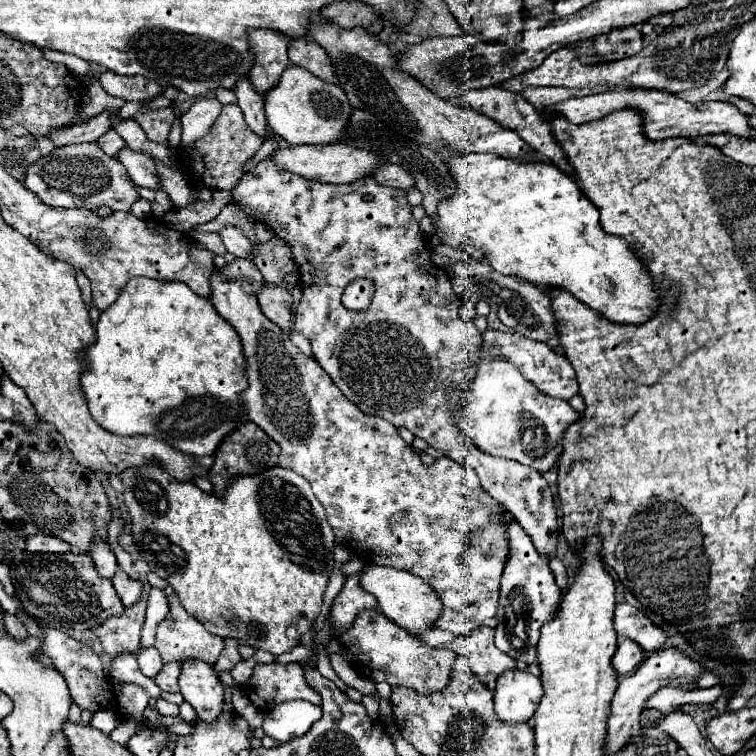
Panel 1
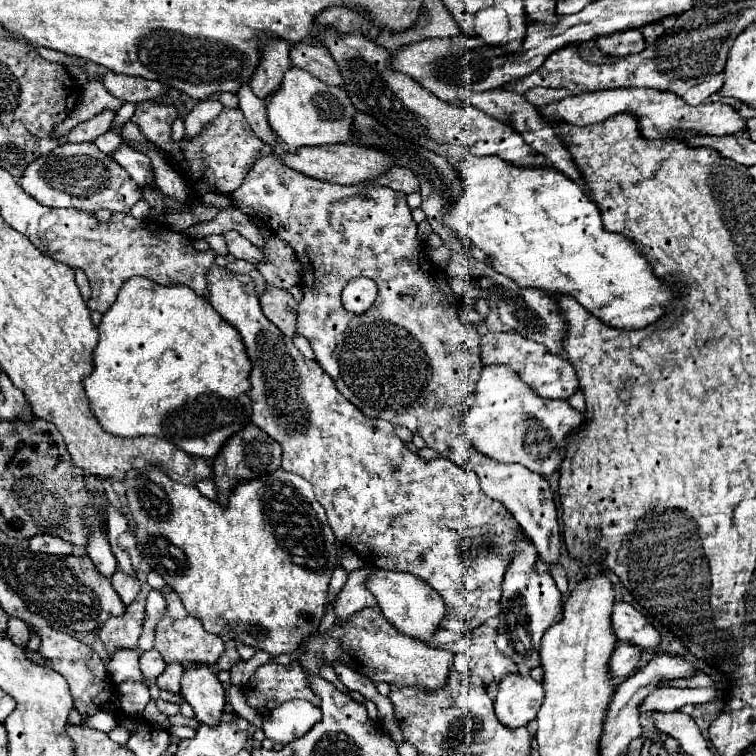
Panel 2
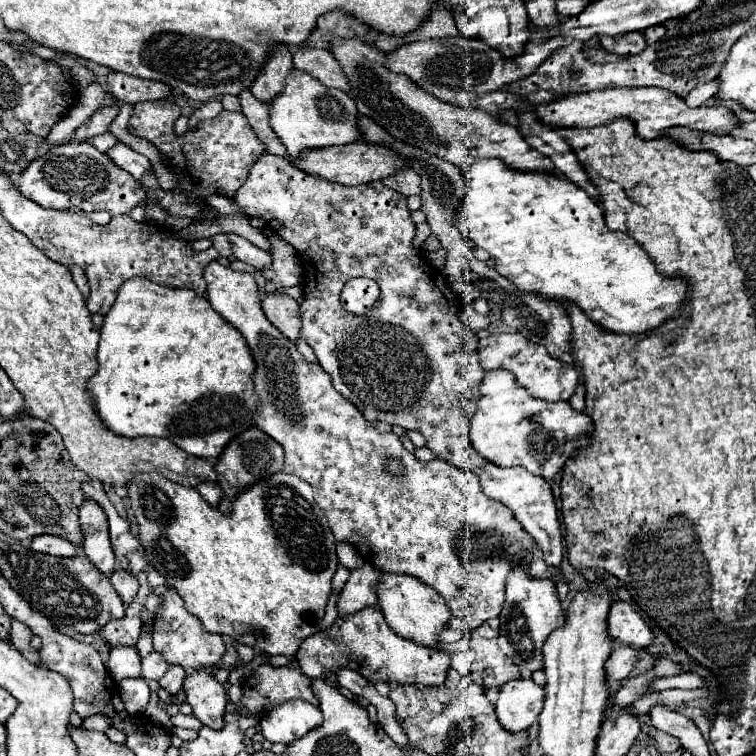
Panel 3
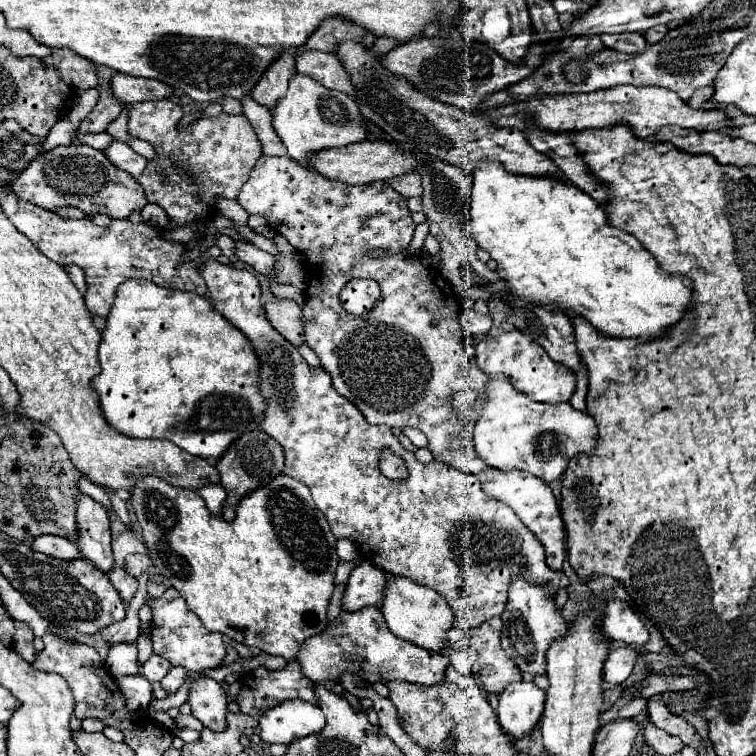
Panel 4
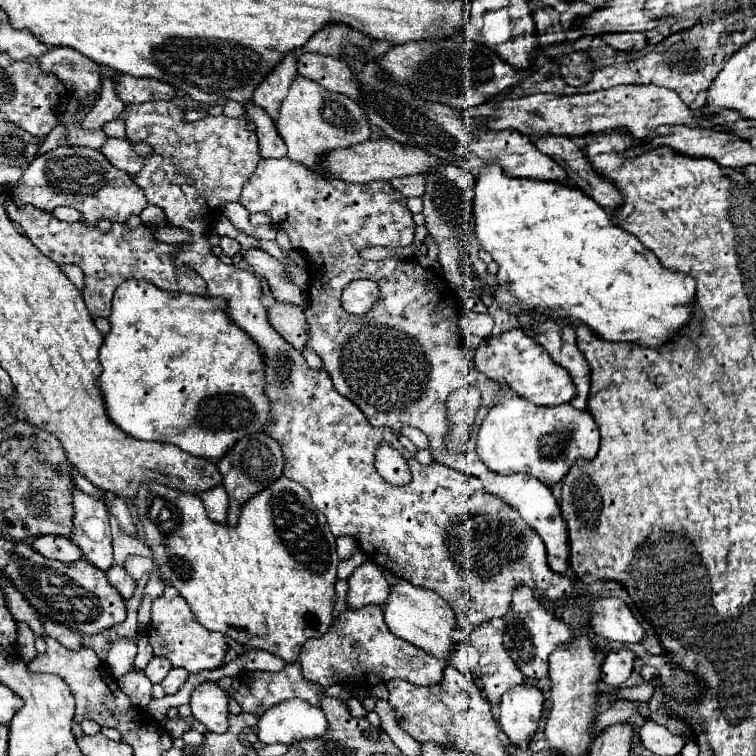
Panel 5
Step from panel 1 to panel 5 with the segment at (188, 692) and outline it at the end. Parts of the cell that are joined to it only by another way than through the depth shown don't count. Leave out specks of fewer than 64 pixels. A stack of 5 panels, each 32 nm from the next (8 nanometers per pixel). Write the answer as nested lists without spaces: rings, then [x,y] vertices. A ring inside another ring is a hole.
[[[214,682],[200,684],[190,698],[192,716],[210,732],[222,734],[228,730],[228,694]]]

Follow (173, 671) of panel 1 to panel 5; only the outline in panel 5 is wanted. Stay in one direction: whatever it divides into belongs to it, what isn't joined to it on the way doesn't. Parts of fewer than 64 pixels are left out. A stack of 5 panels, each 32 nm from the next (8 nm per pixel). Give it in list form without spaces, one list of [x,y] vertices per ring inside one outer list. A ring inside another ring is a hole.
[[[172,668],[168,672],[168,676],[162,680],[164,692],[166,694],[176,694],[182,688],[182,684],[186,682],[186,678],[188,678],[188,672],[184,668]]]

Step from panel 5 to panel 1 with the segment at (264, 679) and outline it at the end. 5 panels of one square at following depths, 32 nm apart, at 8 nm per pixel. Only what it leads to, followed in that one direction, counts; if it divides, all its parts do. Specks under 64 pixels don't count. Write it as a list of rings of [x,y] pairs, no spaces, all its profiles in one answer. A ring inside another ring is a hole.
[[[278,662],[258,664],[246,684],[246,696],[260,712],[270,712],[274,704],[296,698],[312,704],[322,702],[322,698],[306,684],[304,668],[298,662],[286,666]]]

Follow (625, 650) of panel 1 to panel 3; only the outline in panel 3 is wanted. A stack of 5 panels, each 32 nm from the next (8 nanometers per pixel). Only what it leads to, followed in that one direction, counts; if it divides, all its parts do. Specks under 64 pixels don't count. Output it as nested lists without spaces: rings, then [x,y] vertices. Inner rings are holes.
[[[618,646],[612,650],[606,660],[606,678],[608,682],[622,682],[630,676],[634,664],[638,660],[638,650],[630,646]]]

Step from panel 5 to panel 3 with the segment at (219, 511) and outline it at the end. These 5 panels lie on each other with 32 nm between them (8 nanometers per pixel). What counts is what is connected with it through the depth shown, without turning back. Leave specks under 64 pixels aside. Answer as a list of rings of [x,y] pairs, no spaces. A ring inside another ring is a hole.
[[[200,484],[198,486],[198,492],[202,494],[204,500],[208,500],[208,504],[212,504],[214,508],[218,508],[218,502],[222,500],[224,492],[222,488],[218,488],[218,484]]]

